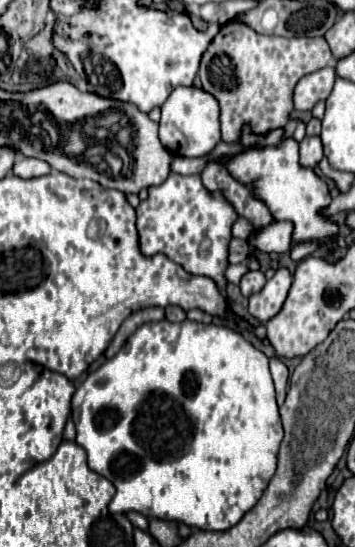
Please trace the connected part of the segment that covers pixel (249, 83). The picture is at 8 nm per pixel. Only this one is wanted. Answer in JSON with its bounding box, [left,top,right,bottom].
[200,21,332,143]

